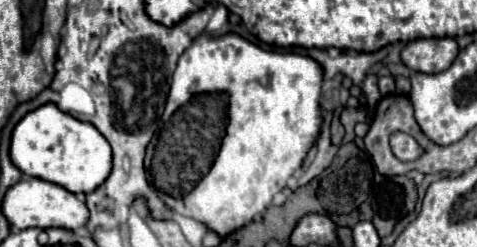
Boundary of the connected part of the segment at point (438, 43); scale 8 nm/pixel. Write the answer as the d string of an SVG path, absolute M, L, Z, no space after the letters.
M435 37L407 43L405 49L401 51L401 59L413 71L439 73L451 67L457 53L459 47L453 37Z

